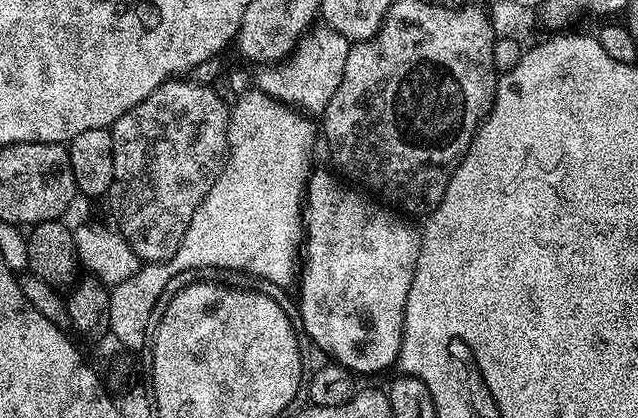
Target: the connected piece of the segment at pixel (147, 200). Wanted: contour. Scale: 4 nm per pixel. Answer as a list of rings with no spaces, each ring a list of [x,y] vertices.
[[[174,78],[143,98],[139,106],[131,106],[123,118],[112,126],[115,150],[115,174],[109,187],[107,203],[113,211],[112,223],[131,250],[147,264],[170,260],[191,225],[195,210],[225,167],[229,154],[228,124],[230,105],[216,92],[216,87],[199,84],[189,78]]]

